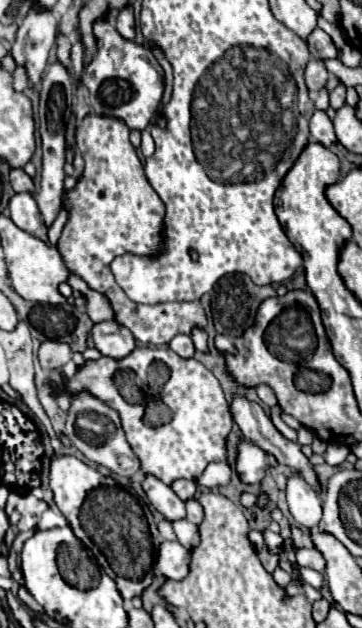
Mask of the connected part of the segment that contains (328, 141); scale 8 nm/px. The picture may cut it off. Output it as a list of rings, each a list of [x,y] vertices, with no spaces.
[[[313,113],[313,117],[311,117],[311,137],[313,137],[313,141],[317,141],[325,147],[333,147],[337,143],[333,123],[327,117],[327,113]]]

